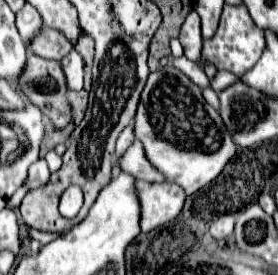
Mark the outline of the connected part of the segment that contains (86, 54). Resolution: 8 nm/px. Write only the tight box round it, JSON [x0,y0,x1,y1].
[75,34,93,68]

